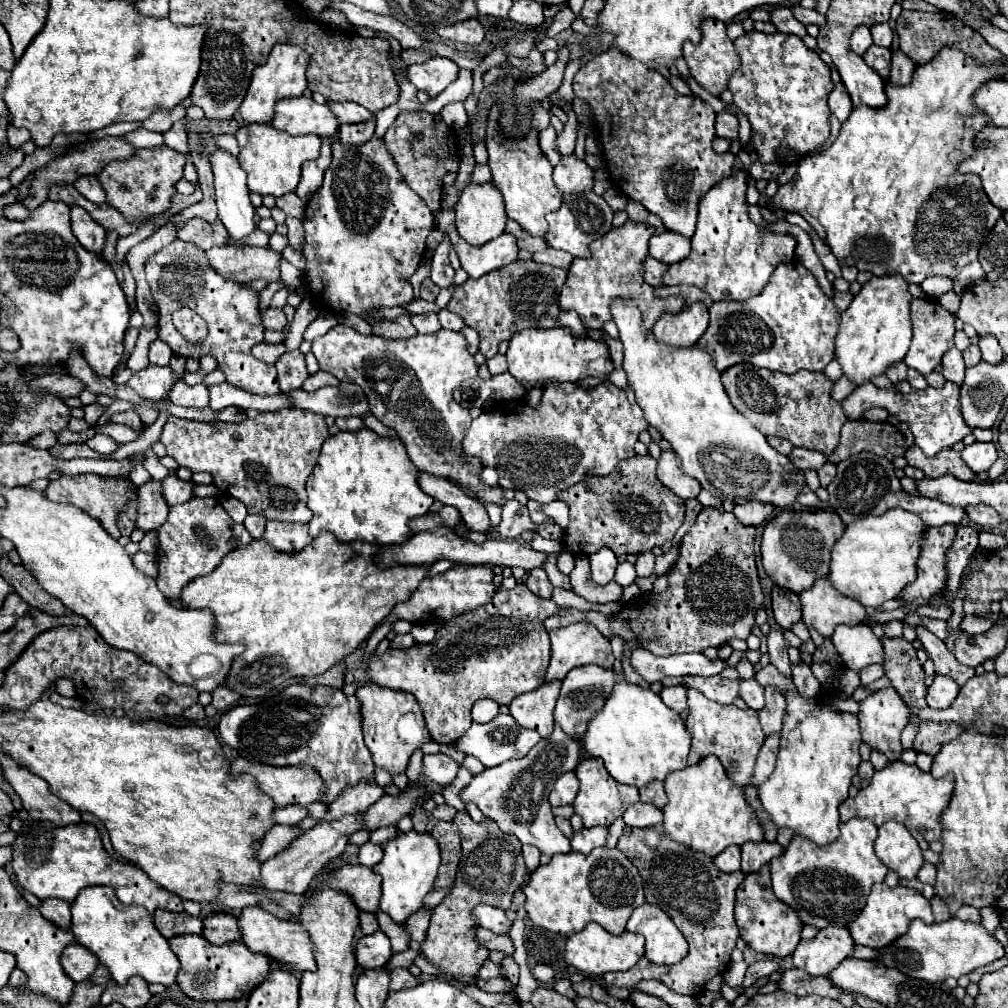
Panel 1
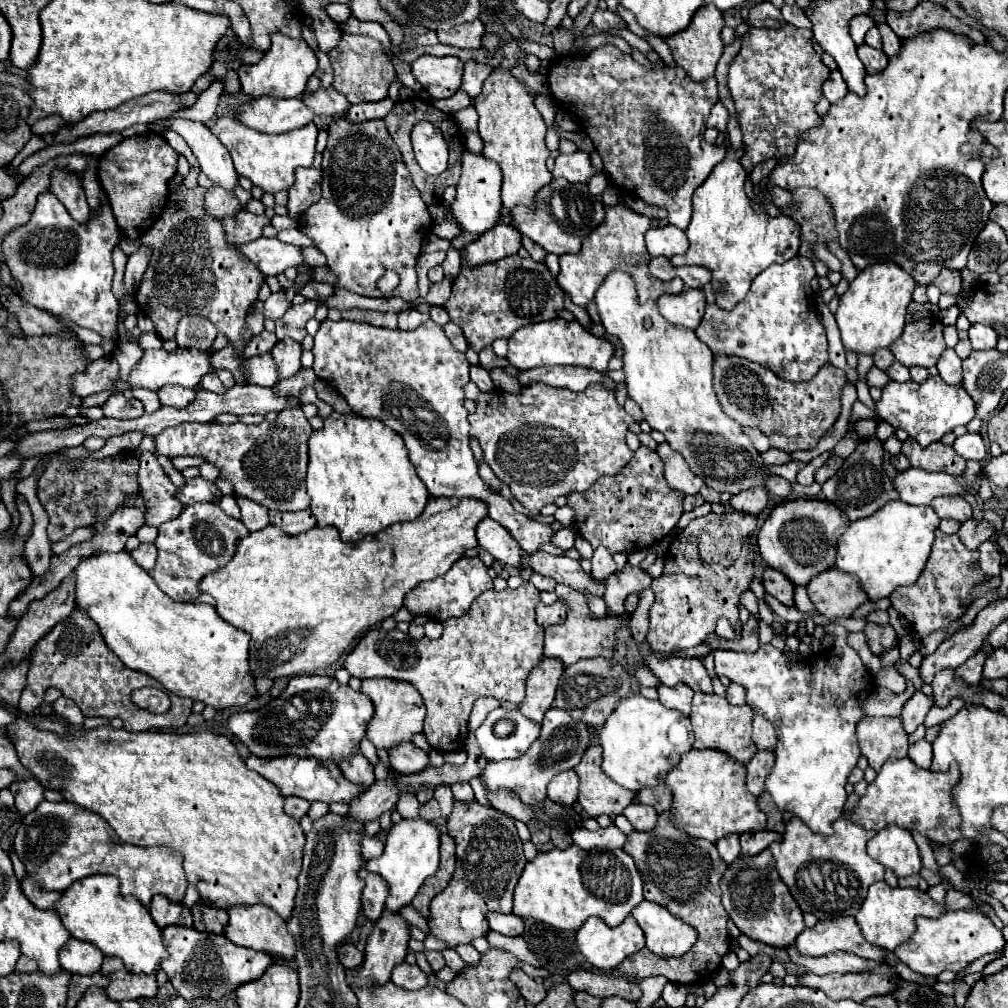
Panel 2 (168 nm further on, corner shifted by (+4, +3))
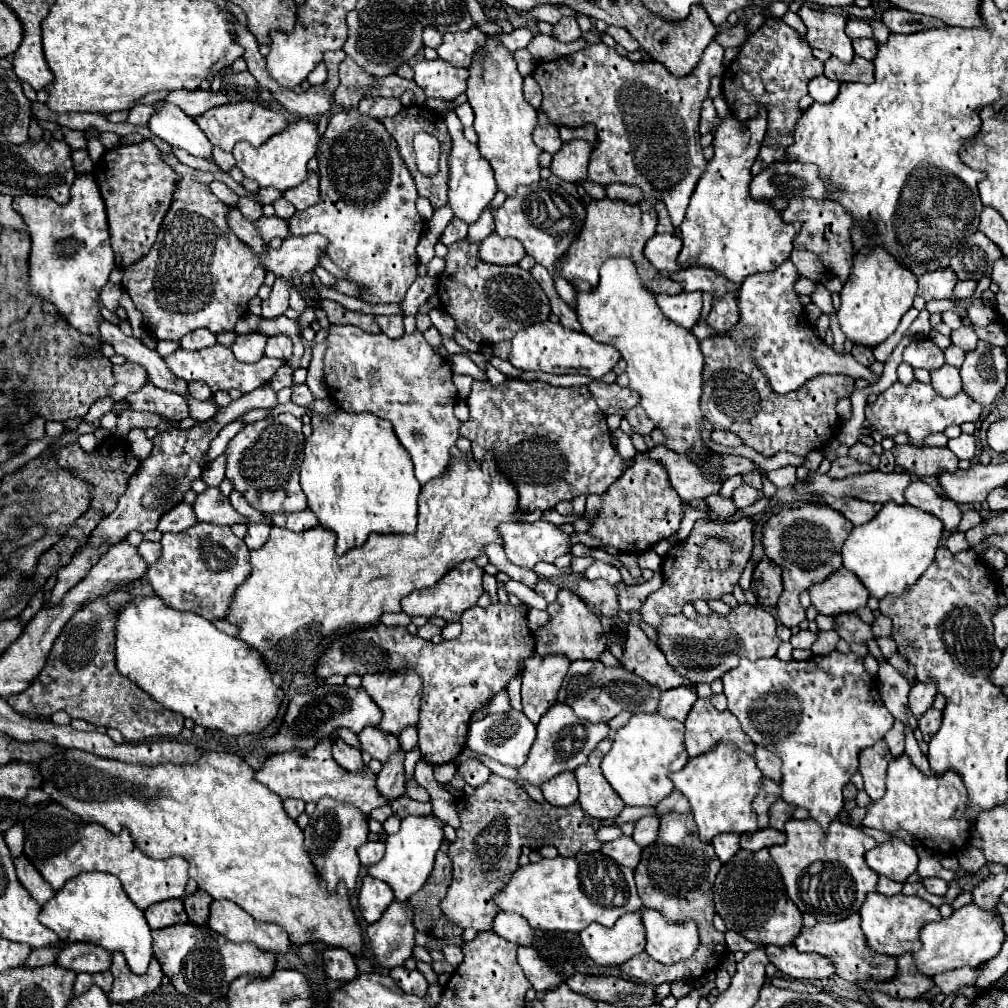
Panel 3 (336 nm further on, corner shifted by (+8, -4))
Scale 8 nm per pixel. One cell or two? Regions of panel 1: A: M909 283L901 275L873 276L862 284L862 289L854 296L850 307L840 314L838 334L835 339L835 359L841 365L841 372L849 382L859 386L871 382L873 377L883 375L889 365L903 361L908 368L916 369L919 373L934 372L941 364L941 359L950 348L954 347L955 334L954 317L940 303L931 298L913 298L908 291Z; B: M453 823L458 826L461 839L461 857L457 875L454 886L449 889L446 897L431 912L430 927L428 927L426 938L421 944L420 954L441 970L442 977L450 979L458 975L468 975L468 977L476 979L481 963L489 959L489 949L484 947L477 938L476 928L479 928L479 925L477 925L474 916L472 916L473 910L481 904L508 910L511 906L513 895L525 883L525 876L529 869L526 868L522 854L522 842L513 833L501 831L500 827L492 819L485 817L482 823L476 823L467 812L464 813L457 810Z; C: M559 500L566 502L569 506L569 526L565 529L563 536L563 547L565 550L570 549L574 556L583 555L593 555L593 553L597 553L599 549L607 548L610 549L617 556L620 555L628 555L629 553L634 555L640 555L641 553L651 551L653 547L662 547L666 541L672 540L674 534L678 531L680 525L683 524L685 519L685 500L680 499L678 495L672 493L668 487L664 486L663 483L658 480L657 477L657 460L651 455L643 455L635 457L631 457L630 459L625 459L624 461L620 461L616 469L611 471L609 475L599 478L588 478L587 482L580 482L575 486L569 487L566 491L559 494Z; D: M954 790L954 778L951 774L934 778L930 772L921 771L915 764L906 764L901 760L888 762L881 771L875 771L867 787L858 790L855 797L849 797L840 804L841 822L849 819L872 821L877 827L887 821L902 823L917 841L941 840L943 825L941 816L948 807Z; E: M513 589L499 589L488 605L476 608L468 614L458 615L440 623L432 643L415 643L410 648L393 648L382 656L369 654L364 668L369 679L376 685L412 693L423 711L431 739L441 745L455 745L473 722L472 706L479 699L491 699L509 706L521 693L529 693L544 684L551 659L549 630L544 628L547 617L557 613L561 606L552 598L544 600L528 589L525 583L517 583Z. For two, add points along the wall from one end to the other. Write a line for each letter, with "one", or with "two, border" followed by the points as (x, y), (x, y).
A: two, border (913, 298), (909, 303), (912, 335), (903, 360)
B: one
C: one
D: one
E: one

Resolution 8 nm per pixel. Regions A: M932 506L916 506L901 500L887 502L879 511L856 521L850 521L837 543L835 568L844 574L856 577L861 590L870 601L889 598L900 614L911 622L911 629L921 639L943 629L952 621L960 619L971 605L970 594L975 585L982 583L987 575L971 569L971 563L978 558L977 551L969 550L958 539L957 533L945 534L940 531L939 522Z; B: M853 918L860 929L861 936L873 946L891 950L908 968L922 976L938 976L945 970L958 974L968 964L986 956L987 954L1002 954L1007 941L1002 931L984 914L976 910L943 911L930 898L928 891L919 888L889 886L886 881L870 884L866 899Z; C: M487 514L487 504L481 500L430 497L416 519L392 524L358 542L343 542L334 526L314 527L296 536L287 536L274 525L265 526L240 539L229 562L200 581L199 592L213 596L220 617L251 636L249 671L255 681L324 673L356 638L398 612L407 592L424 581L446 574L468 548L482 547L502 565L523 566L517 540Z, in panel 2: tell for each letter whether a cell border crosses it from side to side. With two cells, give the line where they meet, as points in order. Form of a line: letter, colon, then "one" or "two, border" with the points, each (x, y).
A: two, border (938, 527), (934, 529), (930, 553), (919, 575), (911, 584), (900, 585), (889, 597)
B: two, border (943, 911), (937, 917), (917, 916), (914, 919), (915, 929), (911, 935), (892, 950)
C: two, border (486, 514), (474, 530), (479, 546)

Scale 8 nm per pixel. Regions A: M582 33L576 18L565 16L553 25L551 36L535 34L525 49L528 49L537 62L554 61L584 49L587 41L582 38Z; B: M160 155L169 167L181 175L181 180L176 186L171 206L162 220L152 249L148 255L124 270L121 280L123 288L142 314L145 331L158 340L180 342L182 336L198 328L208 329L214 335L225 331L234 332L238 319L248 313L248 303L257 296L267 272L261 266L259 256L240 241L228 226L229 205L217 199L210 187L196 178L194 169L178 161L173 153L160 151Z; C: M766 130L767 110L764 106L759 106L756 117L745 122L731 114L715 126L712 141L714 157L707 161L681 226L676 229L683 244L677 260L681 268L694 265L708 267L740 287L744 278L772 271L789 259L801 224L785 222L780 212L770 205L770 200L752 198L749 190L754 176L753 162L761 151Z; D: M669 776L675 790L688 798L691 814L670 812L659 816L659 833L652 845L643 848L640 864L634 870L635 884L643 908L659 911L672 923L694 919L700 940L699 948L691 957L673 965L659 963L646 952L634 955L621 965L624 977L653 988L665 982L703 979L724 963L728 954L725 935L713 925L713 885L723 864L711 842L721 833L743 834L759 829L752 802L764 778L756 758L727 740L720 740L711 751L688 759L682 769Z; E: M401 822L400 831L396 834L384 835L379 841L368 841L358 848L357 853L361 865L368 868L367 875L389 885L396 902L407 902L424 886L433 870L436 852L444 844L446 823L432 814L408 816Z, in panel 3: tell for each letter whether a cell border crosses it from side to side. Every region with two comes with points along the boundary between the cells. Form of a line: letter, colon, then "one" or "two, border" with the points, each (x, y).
A: two, border (550, 36), (564, 43), (581, 38)
B: one
C: one
D: two, border (691, 814), (696, 824), (698, 836), (705, 842), (710, 842)
E: two, border (383, 839), (383, 857), (367, 867)

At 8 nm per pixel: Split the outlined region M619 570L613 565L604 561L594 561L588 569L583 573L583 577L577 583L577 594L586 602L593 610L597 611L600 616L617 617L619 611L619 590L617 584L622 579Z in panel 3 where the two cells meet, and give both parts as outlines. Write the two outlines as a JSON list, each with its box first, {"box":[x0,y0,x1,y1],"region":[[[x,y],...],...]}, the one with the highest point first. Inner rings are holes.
[{"box":[583,560,622,584],"region":[[[596,560],[593,565],[590,565],[590,567],[585,570],[583,576],[590,580],[604,580],[610,584],[618,584],[622,579],[618,571],[613,565]]]},{"box":[577,576,619,616],"region":[[[585,576],[577,584],[578,596],[600,616],[618,616],[619,590],[617,590],[617,584],[610,584],[604,580],[590,580]]]}]

